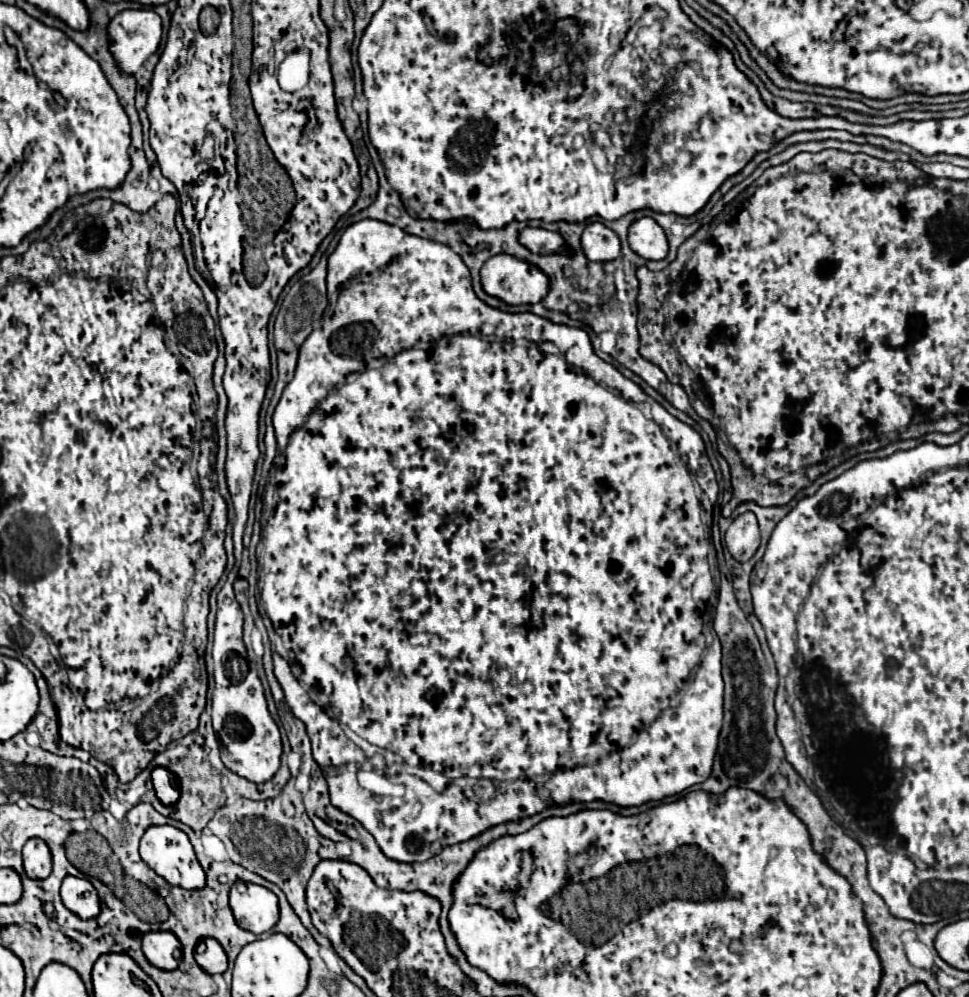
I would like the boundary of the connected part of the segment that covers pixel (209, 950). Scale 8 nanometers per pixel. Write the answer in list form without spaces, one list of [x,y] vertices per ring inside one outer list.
[[[205,938],[205,952],[195,952],[195,960],[207,974],[223,974],[227,970],[227,954],[215,938]]]

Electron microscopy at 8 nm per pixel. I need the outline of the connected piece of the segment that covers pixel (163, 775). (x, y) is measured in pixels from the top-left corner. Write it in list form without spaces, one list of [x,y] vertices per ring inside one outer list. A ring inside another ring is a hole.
[[[155,768],[151,778],[153,778],[155,794],[165,806],[175,804],[179,800],[179,778],[173,772],[169,772],[167,768]]]

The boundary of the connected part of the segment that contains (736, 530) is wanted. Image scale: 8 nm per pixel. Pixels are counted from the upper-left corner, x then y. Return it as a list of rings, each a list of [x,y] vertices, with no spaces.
[[[745,512],[741,516],[737,516],[729,530],[725,532],[725,544],[729,554],[737,560],[737,562],[747,562],[759,548],[761,536],[759,536],[759,528],[757,528],[757,518],[753,512]]]

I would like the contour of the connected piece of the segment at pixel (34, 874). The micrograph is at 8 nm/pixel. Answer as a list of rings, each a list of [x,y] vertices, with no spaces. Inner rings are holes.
[[[39,838],[27,840],[23,846],[23,866],[29,878],[47,878],[51,874],[49,846]]]

